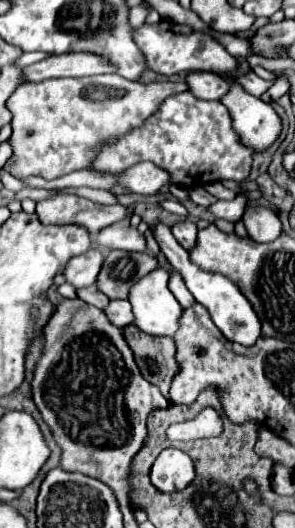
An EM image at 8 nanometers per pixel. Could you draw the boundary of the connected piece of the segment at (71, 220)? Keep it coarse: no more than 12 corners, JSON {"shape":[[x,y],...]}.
{"shape":[[60,192],[38,202],[42,224],[80,224],[90,234],[130,212]]}

